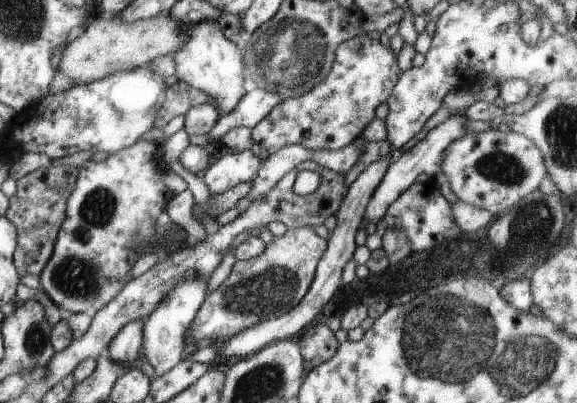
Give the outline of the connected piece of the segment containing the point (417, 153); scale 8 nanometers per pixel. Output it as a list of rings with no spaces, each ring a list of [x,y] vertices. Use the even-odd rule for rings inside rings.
[[[462,113],[450,114],[446,120],[442,120],[440,124],[434,126],[420,142],[416,142],[409,150],[403,151],[395,162],[390,162],[380,183],[374,188],[374,192],[366,202],[366,207],[362,212],[363,226],[368,222],[377,224],[380,218],[383,218],[388,206],[396,200],[396,196],[402,194],[419,174],[425,173],[432,179],[436,173],[440,172],[440,162],[442,162],[444,148],[466,132],[464,130],[464,120],[466,120],[466,117]]]

